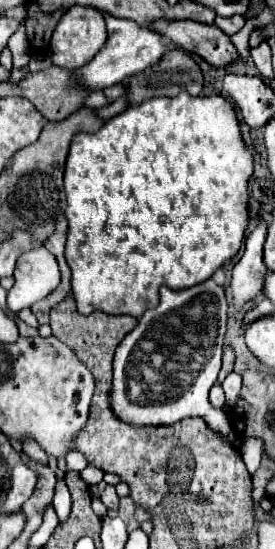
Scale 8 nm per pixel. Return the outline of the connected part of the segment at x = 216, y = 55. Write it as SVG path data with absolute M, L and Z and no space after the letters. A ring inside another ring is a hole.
M157 21L151 29L171 39L177 47L199 55L213 67L227 67L239 57L229 35L225 35L217 25L195 21Z

